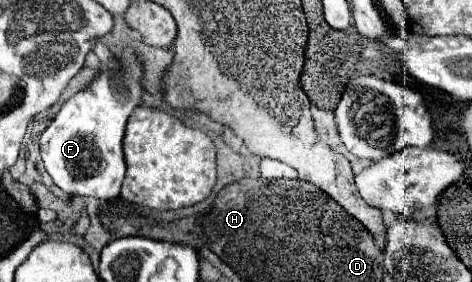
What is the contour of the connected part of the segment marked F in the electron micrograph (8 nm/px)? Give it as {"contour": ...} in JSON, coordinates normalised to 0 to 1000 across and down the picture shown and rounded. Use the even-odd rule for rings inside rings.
{"contour":[[[273,160],[248,216],[248,238],[214,252],[180,316],[138,358],[87,479],[95,599],[112,642],[142,656],[146,691],[189,691],[218,713],[252,699],[269,599],[261,564],[261,486],[269,422],[278,415],[278,401],[269,401],[269,372],[278,372],[278,245],[261,245],[261,223],[278,230],[278,216],[294,216],[294,195]]]}

